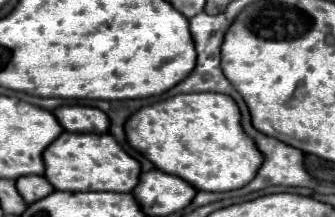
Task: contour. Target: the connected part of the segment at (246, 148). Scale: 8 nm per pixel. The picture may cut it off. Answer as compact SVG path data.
M222 93L174 95L154 105L142 107L126 121L126 135L134 149L146 155L160 171L176 175L192 183L200 191L232 191L248 185L256 177L256 169L264 163L264 155L256 149L252 137L242 129L242 115L236 101Z

